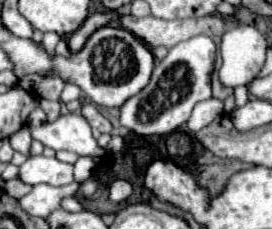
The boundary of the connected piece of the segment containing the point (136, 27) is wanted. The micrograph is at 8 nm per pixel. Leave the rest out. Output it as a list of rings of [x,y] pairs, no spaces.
[[[122,16],[120,26],[132,32],[142,42],[146,42],[150,48],[156,48],[156,46],[172,48],[178,42],[188,40],[200,32],[210,36],[214,42],[220,42],[224,34],[224,30],[220,30],[218,16],[186,18],[186,20],[160,20],[154,16],[146,16],[146,18]]]

